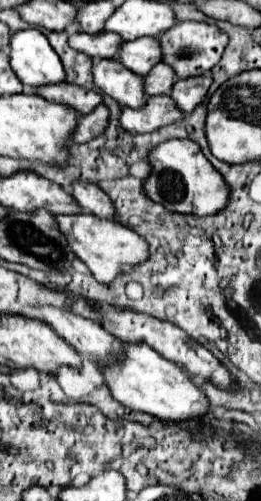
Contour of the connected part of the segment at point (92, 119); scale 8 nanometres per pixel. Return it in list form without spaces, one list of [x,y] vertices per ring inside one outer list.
[[[98,105],[94,111],[90,111],[88,115],[82,115],[80,121],[76,123],[76,129],[72,133],[72,143],[86,143],[94,137],[98,137],[98,133],[102,133],[102,129],[108,123],[108,109],[104,105]]]

